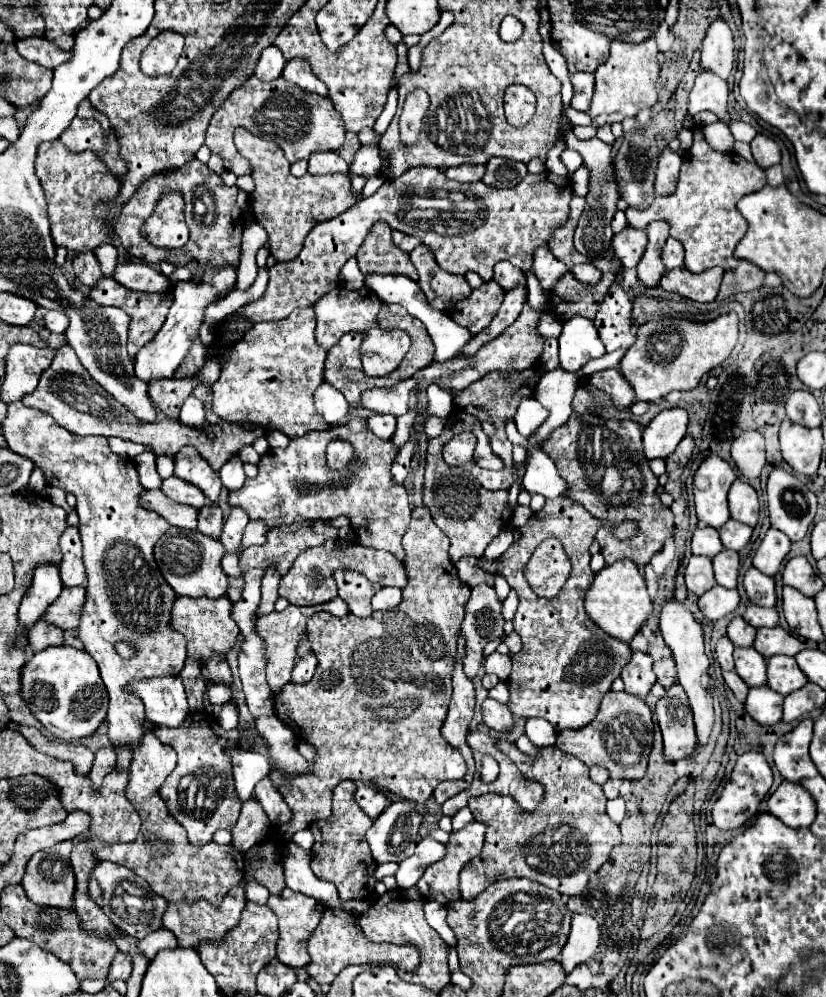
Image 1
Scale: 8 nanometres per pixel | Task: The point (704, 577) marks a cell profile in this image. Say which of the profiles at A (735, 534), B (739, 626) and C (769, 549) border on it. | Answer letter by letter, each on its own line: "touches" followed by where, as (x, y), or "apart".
A: apart
B: apart
C: apart

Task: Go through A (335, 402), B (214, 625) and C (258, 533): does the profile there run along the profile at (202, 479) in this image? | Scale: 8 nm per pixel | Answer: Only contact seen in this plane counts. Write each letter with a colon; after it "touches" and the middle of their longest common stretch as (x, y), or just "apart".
A: apart
B: apart
C: apart

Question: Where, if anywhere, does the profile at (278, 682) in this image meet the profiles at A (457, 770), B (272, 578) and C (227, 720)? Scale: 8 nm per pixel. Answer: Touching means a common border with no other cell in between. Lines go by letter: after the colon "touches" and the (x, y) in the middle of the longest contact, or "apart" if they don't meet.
A: touches (323, 611)
B: touches (267, 613)
C: apart

